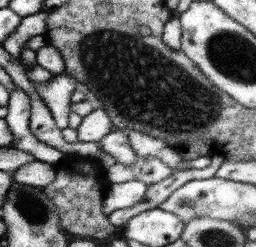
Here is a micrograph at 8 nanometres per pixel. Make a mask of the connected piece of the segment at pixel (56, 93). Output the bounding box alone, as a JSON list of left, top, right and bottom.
[31,72,76,131]

